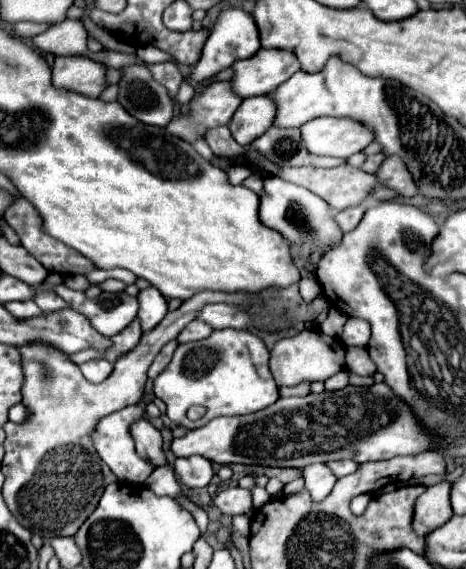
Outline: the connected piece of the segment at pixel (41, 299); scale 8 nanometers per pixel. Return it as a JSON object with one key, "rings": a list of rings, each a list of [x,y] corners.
{"rings":[[[35,286],[37,290],[37,296],[35,296],[35,302],[41,310],[61,310],[61,308],[67,308],[67,304],[53,292],[43,292],[39,286]]]}

